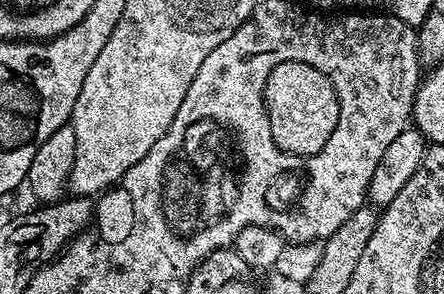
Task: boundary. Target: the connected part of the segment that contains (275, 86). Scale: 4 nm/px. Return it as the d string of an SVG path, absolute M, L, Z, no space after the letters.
M283 61L267 77L264 107L276 146L295 158L313 158L334 132L340 115L337 92L331 78L302 61Z

